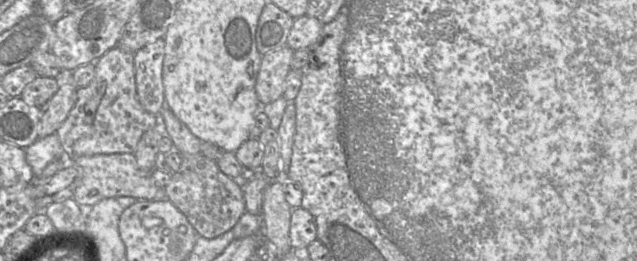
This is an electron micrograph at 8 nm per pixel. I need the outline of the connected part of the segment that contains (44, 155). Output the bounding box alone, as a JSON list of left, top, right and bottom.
[25,133,65,177]

